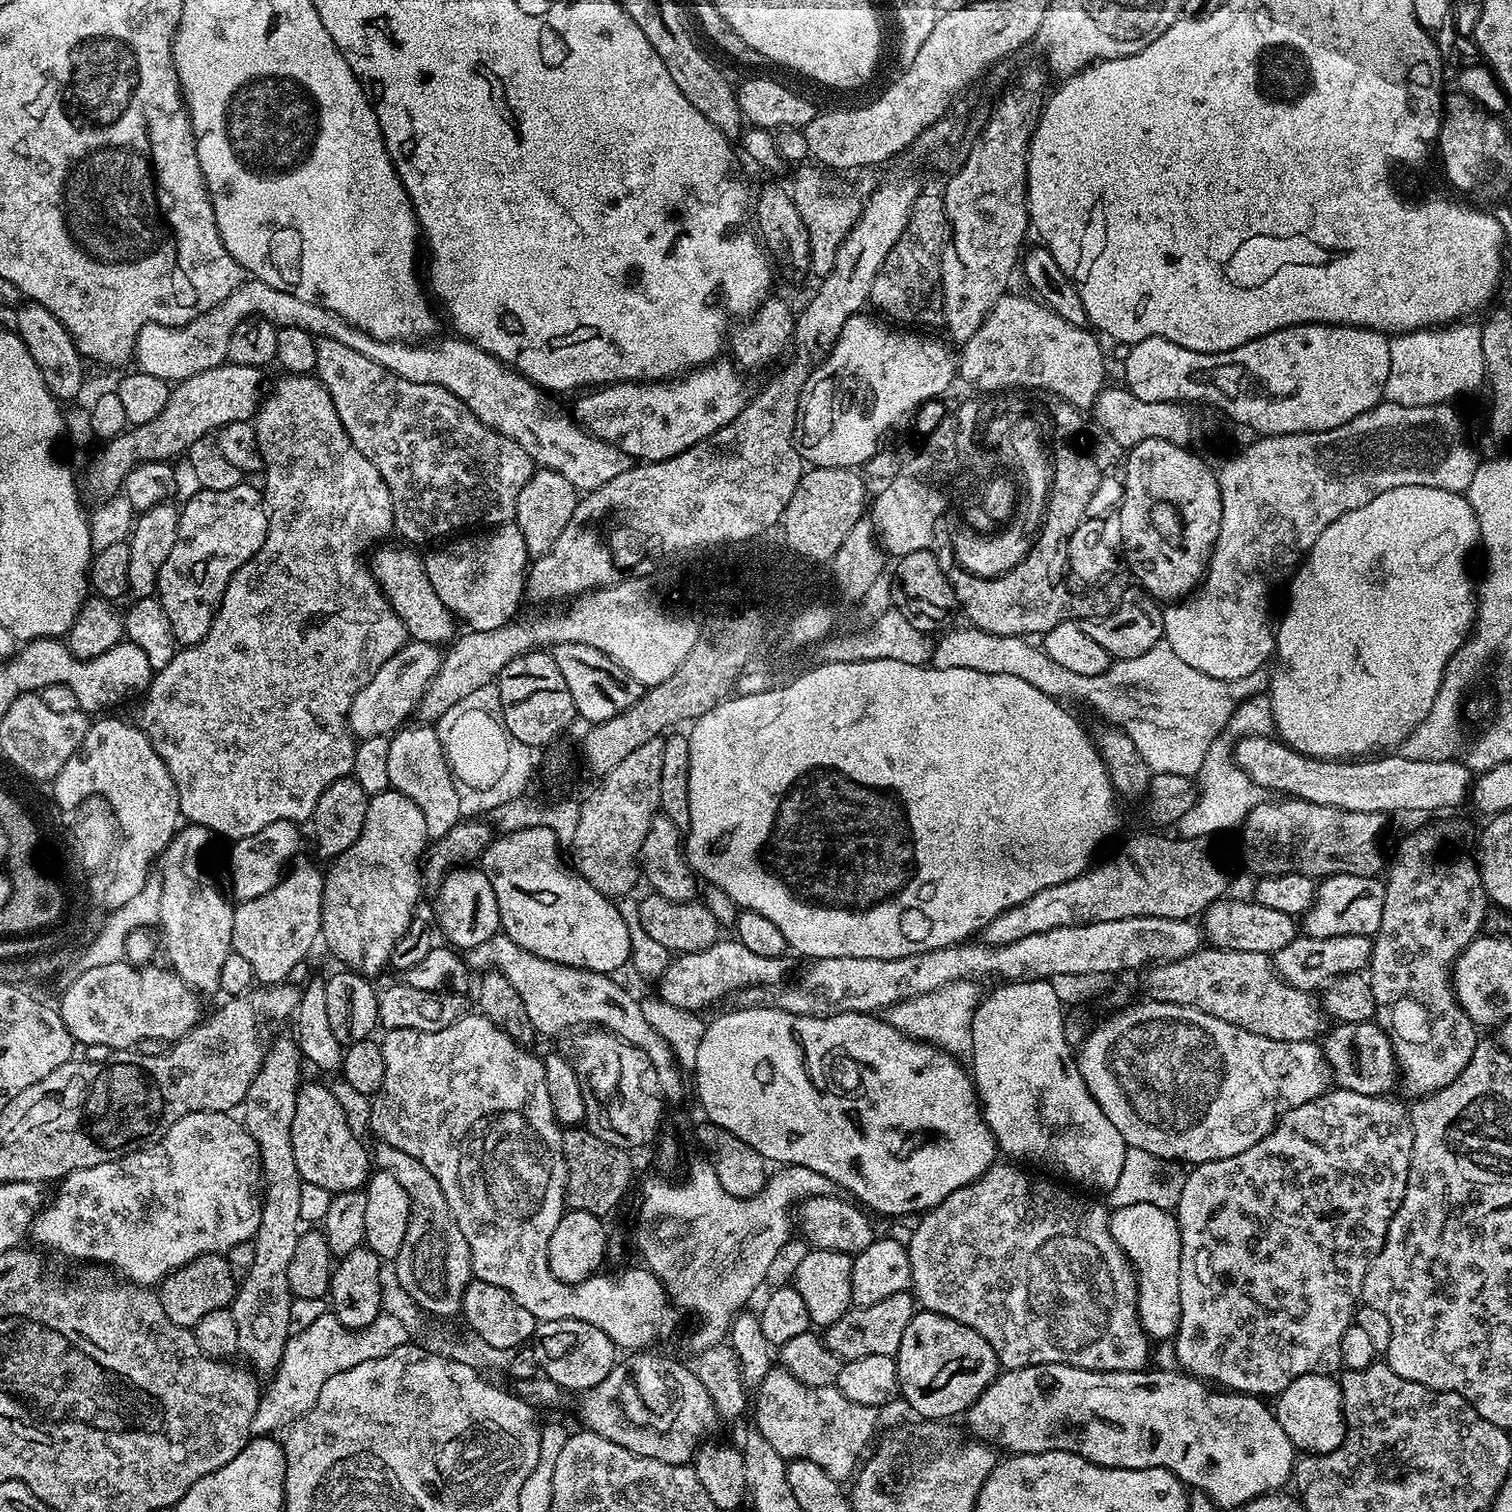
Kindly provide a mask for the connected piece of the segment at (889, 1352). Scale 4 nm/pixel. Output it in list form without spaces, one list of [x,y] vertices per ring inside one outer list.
[[[911,1291],[890,1294],[890,1298],[882,1298],[882,1302],[874,1302],[874,1306],[848,1309],[838,1322],[834,1322],[829,1328],[823,1329],[824,1345],[840,1357],[841,1361],[853,1360],[854,1358],[870,1358],[870,1354],[882,1354],[893,1358],[898,1354],[898,1346],[902,1346],[902,1334],[906,1334],[906,1326],[910,1326],[913,1316],[918,1311],[918,1301]]]

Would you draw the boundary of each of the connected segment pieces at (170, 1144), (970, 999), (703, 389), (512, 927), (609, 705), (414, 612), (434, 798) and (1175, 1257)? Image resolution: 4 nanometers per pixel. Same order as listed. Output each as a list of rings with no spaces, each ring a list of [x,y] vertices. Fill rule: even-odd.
[[[195,1112],[186,1114],[162,1134],[162,1138],[155,1144],[140,1148],[136,1152],[124,1156],[114,1162],[102,1162],[102,1166],[90,1166],[74,1170],[63,1180],[59,1181],[56,1197],[49,1199],[44,1207],[36,1214],[30,1229],[31,1239],[36,1239],[41,1244],[39,1247],[53,1248],[60,1256],[69,1256],[72,1260],[93,1260],[96,1264],[109,1264],[116,1272],[121,1272],[125,1281],[141,1286],[156,1286],[161,1280],[179,1268],[185,1268],[194,1258],[198,1258],[207,1252],[219,1252],[227,1254],[231,1248],[239,1244],[249,1243],[255,1237],[260,1225],[260,1206],[262,1203],[261,1188],[262,1177],[260,1175],[260,1155],[254,1138],[244,1129],[235,1115],[226,1112]]]
[[[956,980],[953,984],[947,984],[945,988],[934,990],[930,994],[915,996],[892,1005],[887,1009],[886,1019],[898,1031],[905,1032],[916,1040],[935,1044],[937,1048],[943,1048],[945,1052],[950,1052],[957,1058],[963,1057],[963,1052],[965,1055],[972,1050],[971,1024],[982,999],[982,991],[980,992],[978,985],[976,980]]]
[[[724,359],[701,364],[667,382],[603,385],[575,402],[573,417],[593,436],[615,443],[633,459],[647,463],[669,460],[726,426],[740,411],[738,368],[731,359]]]
[[[527,826],[517,832],[508,832],[505,836],[497,835],[478,861],[481,872],[490,878],[494,894],[498,898],[500,926],[522,950],[550,962],[558,962],[575,968],[585,968],[595,972],[616,974],[620,967],[629,963],[632,954],[630,930],[622,918],[617,901],[599,893],[569,865],[564,865],[560,857],[558,841],[548,828]]]
[[[562,642],[551,649],[552,656],[558,662],[558,670],[562,670],[562,678],[566,678],[566,686],[570,686],[570,698],[574,698],[577,717],[588,720],[589,725],[600,724],[606,718],[614,718],[614,714],[622,714],[636,701],[641,694],[642,686],[618,662],[614,662],[602,650],[594,650],[594,646],[582,646],[582,642]]]
[[[411,547],[408,548],[380,548],[376,553],[373,551],[370,556],[370,568],[372,564],[371,579],[379,584],[381,590],[384,591],[384,597],[390,602],[394,614],[398,614],[405,633],[412,640],[437,646],[447,645],[457,635],[458,629],[456,627],[458,627],[458,621],[452,615],[452,611],[444,605],[442,598],[438,598],[437,592],[434,591],[434,586],[430,586],[430,578],[424,569],[421,553],[411,552],[411,550],[416,550]]]
[[[428,722],[415,723],[401,727],[389,739],[389,782],[395,791],[406,794],[406,798],[410,798],[410,802],[422,810],[428,835],[435,841],[442,838],[442,834],[450,834],[450,830],[454,830],[454,826],[462,819],[458,781],[452,775],[452,768],[448,765],[435,727]]]
[[[1156,1205],[1122,1206],[1109,1215],[1108,1225],[1114,1242],[1123,1250],[1138,1277],[1140,1325],[1153,1341],[1175,1337],[1180,1325],[1180,1227],[1169,1209]]]

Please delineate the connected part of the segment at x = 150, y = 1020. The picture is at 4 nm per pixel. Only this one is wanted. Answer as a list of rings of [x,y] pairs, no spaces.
[[[123,959],[106,966],[94,966],[79,973],[77,980],[64,992],[58,1011],[66,1030],[77,1045],[93,1044],[108,1050],[132,1050],[143,1040],[168,1040],[175,1042],[187,1036],[205,1015],[200,1005],[201,997],[171,967],[137,966]]]

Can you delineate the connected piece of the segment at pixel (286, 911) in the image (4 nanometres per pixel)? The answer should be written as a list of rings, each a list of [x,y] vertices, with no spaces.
[[[300,864],[292,873],[281,875],[280,881],[266,894],[253,900],[242,900],[234,908],[234,930],[232,946],[235,952],[242,954],[250,962],[253,977],[261,985],[283,984],[288,976],[304,960],[304,955],[312,948],[312,943],[320,936],[320,919],[322,918],[322,890],[324,889],[324,872],[312,864]]]

